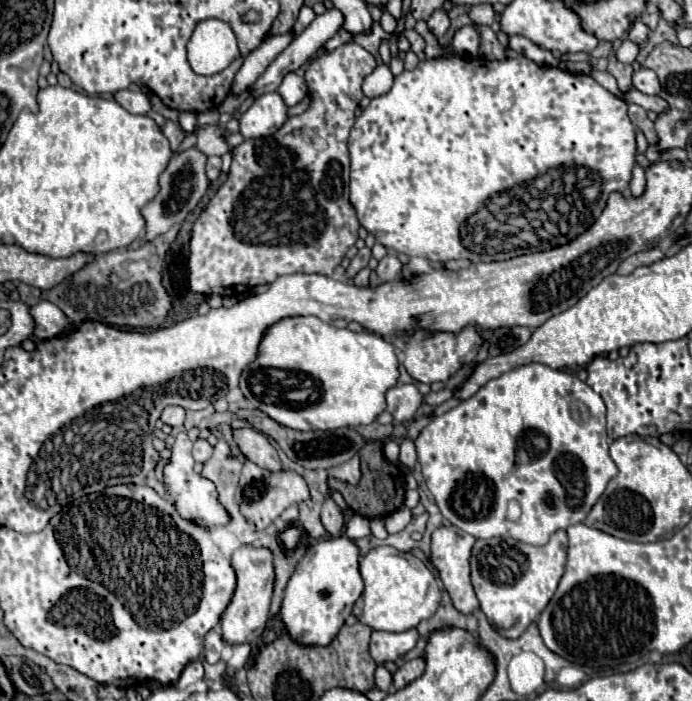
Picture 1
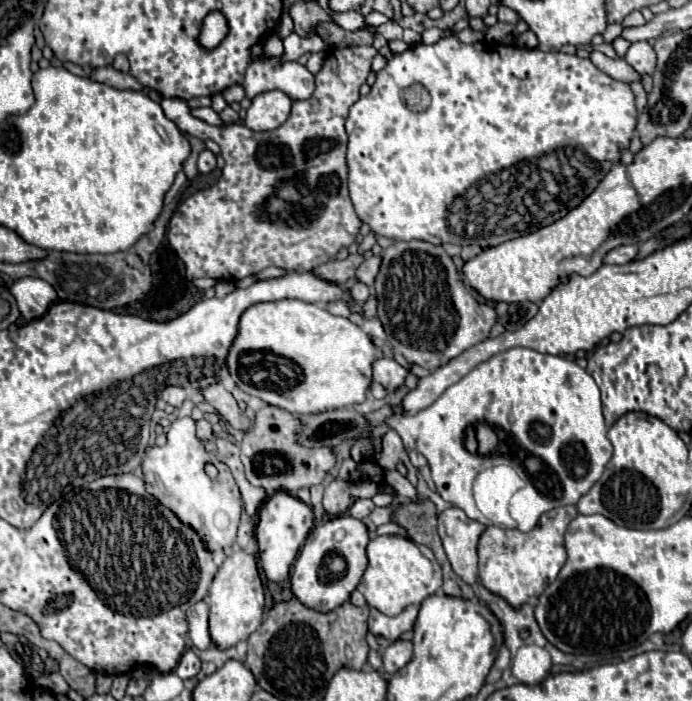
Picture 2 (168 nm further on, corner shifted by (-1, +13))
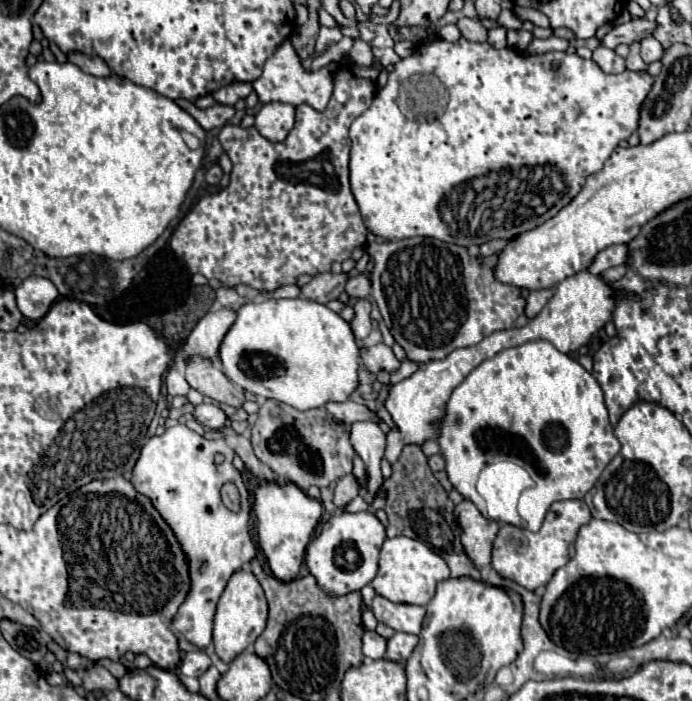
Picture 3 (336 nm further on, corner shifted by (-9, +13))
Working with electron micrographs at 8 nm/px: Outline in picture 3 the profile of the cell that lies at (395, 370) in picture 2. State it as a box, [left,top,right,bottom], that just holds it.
[362,344,400,374]

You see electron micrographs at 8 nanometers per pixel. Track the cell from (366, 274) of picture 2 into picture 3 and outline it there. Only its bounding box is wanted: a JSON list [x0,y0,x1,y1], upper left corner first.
[346,274,370,298]

